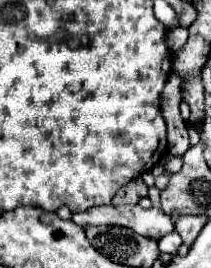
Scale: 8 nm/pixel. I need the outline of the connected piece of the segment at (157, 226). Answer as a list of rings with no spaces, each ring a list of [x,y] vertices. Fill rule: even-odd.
[[[94,206],[80,214],[72,214],[72,220],[80,226],[124,226],[134,232],[160,240],[164,234],[174,232],[174,222],[160,208],[140,208],[140,206]]]

